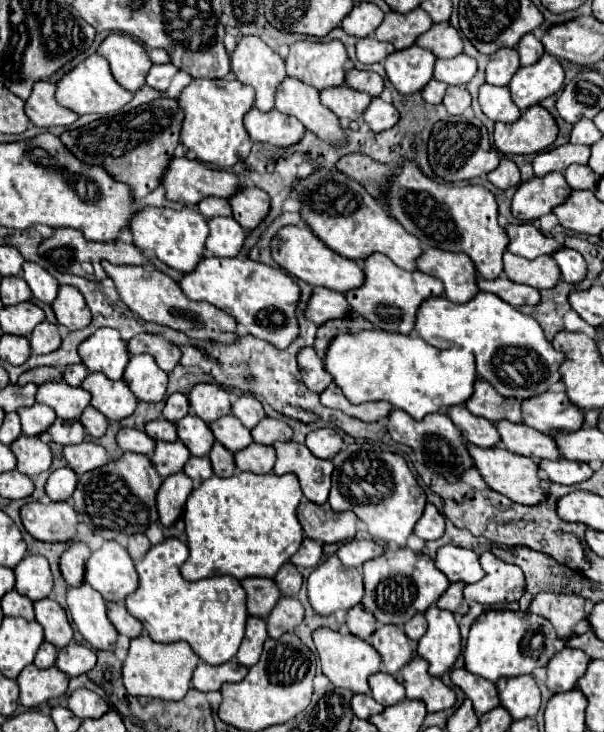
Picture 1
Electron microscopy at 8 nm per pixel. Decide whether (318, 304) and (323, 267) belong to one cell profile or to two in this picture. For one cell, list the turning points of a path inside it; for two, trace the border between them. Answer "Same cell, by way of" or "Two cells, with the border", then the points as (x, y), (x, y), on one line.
Two cells, with the border (313, 287), (320, 286), (329, 290), (334, 290), (335, 292), (342, 292), (345, 295)

